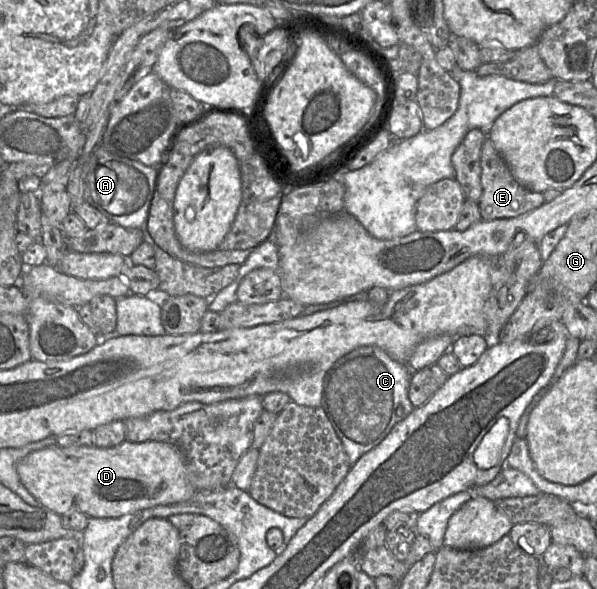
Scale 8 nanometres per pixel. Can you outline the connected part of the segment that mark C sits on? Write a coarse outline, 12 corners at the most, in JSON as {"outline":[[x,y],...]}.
{"outline":[[422,340],[408,364],[377,346],[338,359],[321,408],[351,465],[410,409],[414,371],[450,350]]}

